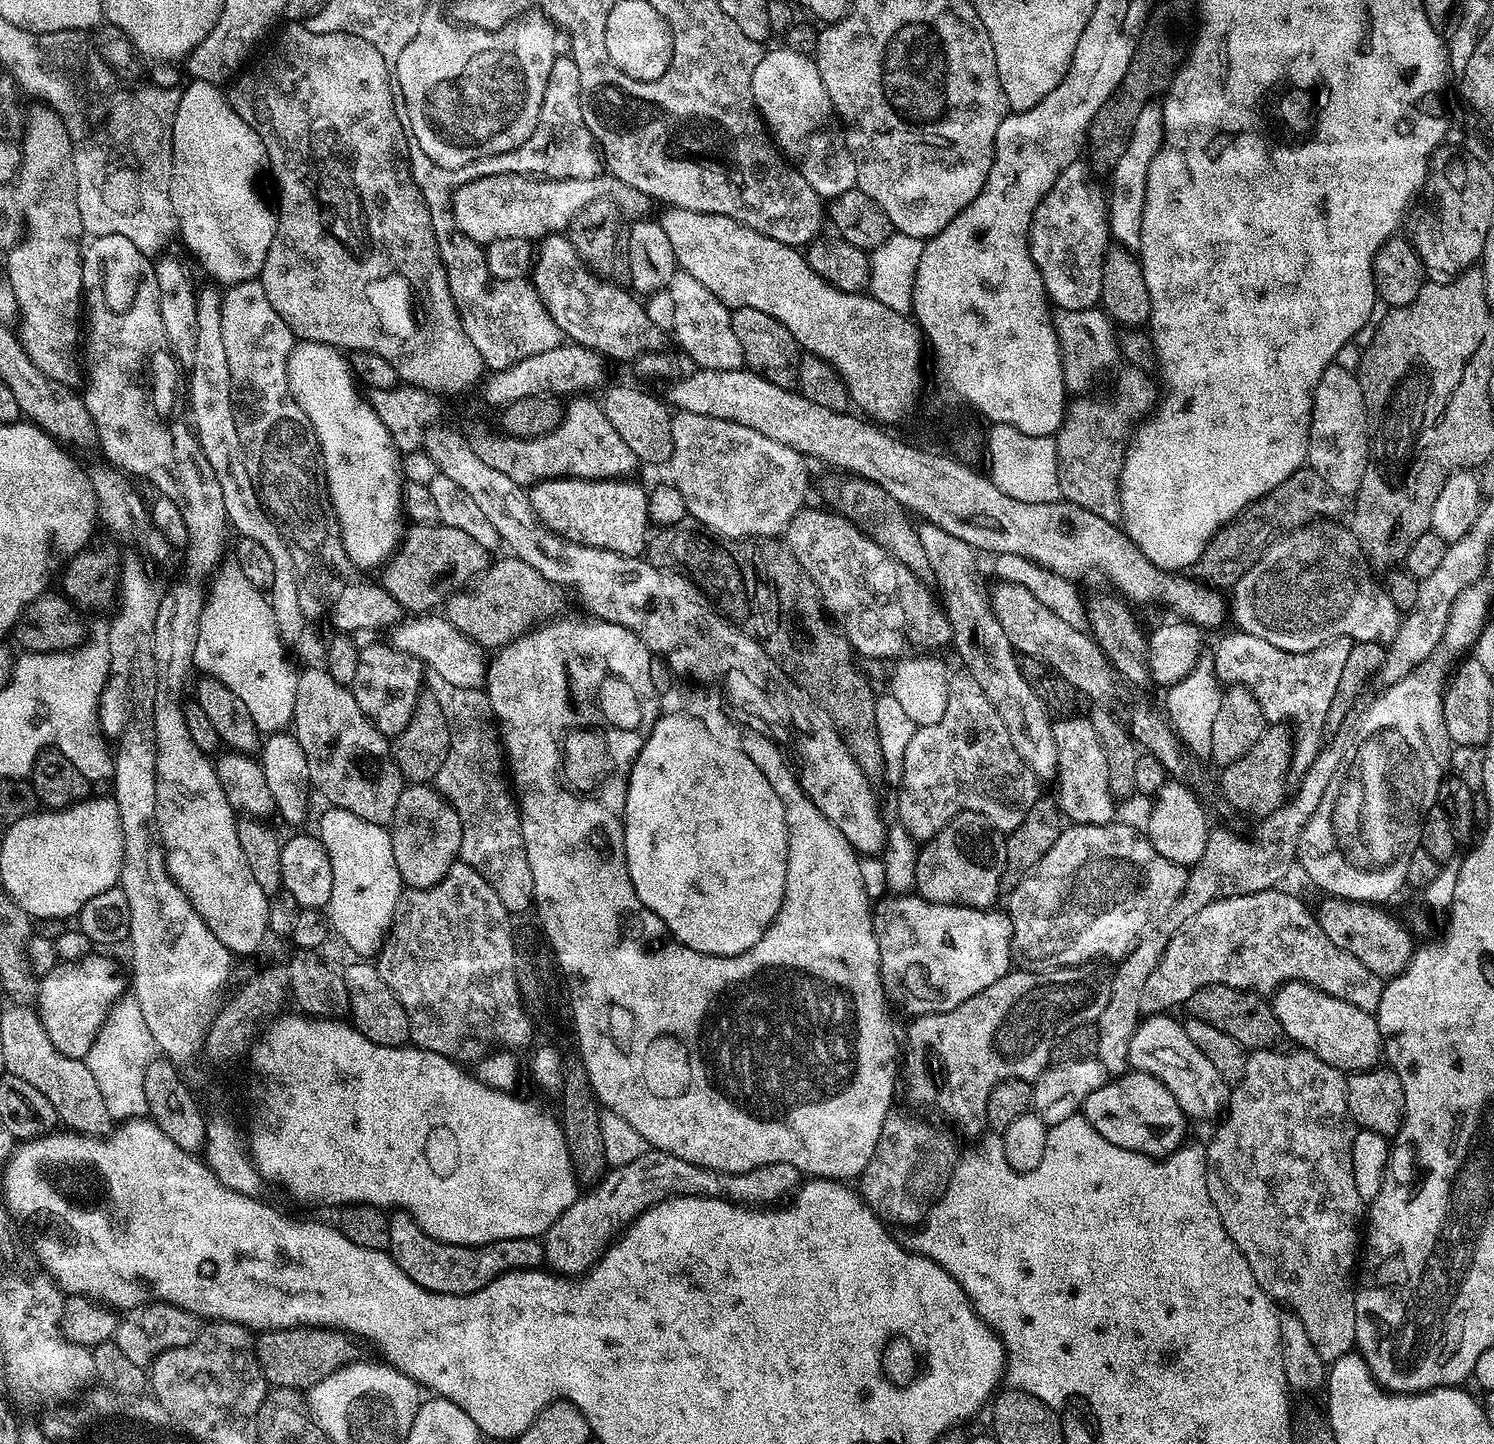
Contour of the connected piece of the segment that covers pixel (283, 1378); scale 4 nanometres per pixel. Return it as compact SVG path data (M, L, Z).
M279 1328L255 1337L254 1357L259 1375L264 1375L269 1385L307 1390L345 1364L353 1363L357 1359L356 1344L353 1337L335 1328Z

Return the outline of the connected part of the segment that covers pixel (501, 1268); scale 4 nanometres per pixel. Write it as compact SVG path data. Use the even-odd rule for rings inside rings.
M393 1211L390 1216L390 1246L387 1251L392 1261L420 1288L442 1294L465 1296L485 1288L490 1282L509 1270L521 1267L520 1256L512 1252L513 1245L507 1240L496 1240L493 1244L447 1244L427 1236L416 1227L414 1218L407 1212Z

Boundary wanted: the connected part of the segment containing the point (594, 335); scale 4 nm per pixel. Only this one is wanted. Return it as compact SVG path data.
M567 235L543 237L534 258L530 282L538 290L550 318L554 318L561 333L571 343L594 350L609 361L632 362L637 356L663 353L666 333L650 322L647 307L641 301L639 304L636 301L639 299L627 287L607 284L587 271L591 272L575 254Z

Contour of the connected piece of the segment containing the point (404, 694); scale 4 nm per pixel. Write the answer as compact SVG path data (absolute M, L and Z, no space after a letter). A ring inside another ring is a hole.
M391 642L368 644L360 648L358 670L350 685L362 714L384 736L395 738L406 728L420 697L426 669L418 658L398 650Z

